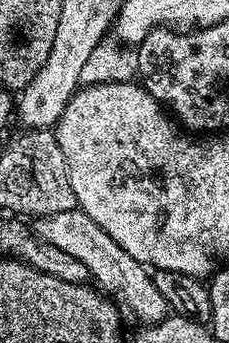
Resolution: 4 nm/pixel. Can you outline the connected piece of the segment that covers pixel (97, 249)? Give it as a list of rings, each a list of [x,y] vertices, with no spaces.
[[[76,207],[69,211],[63,211],[57,215],[49,215],[48,217],[40,217],[34,222],[33,232],[45,243],[53,243],[53,247],[61,247],[61,251],[66,251],[81,263],[85,263],[85,267],[89,267],[89,275],[91,281],[106,296],[112,298],[116,305],[125,307],[131,313],[135,313],[135,317],[144,326],[157,325],[164,317],[168,316],[168,305],[161,297],[157,287],[152,281],[152,274],[149,272],[148,266],[142,265],[137,259],[133,259],[133,255],[129,255],[129,251],[125,251],[119,244],[113,240],[105,231],[101,231],[101,227],[97,227],[97,223],[93,223],[93,219],[89,219],[89,215],[85,215],[82,209]]]

